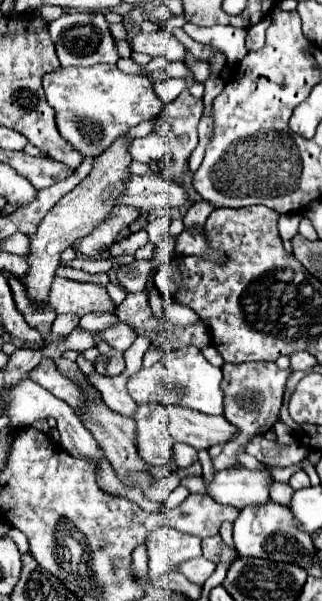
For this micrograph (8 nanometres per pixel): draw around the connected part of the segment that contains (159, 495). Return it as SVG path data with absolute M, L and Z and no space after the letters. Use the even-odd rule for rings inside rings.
M196 461L196 465L190 465L188 469L178 469L169 476L161 478L156 485L146 489L144 494L151 501L163 503L169 494L180 485L180 480L183 477L192 477L192 475L196 475L196 477L200 477L200 475L202 475L202 467L200 467L200 463L198 463L198 461Z

